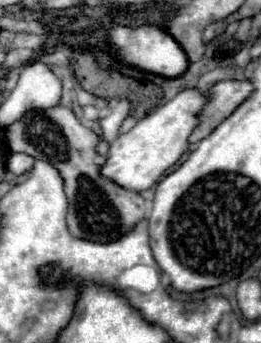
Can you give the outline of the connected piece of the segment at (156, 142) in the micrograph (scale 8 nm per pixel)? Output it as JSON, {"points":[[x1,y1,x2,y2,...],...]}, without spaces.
{"points":[[185,89,177,93,171,101,159,105,153,113,139,119,131,131,119,135,109,145,107,159,101,165,101,177,137,193,155,185,159,177,163,177,163,173,173,167,189,149,187,137,191,135,191,129,195,129,195,125,199,123,197,115,199,109,203,109,203,97,205,95,197,89]]}

